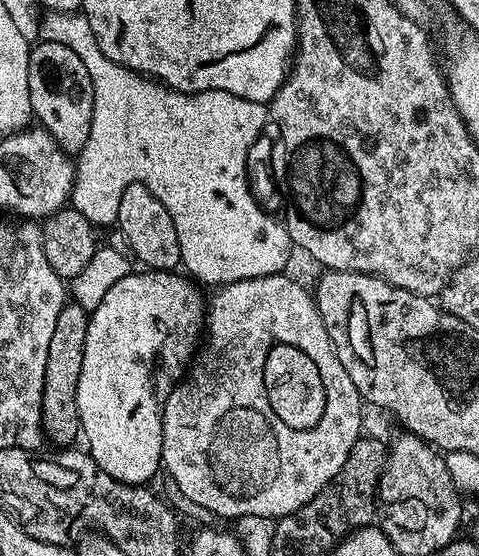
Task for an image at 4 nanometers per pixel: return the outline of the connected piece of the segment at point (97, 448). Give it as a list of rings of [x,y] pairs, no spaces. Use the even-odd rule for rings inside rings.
[[[155,269],[152,271],[130,271],[107,295],[103,295],[103,303],[99,307],[91,310],[89,315],[89,326],[87,327],[87,339],[85,340],[85,350],[83,351],[83,371],[79,371],[79,387],[77,388],[77,402],[79,403],[79,419],[81,420],[81,433],[83,434],[84,444],[87,451],[99,463],[111,479],[119,479],[128,485],[145,485],[156,475],[157,469],[162,468],[161,452],[163,451],[163,419],[161,418],[161,406],[165,404],[167,395],[172,391],[174,385],[186,376],[187,370],[198,352],[197,336],[202,336],[203,326],[207,321],[207,301],[196,284],[188,276],[182,275],[177,271],[166,271],[164,269]]]

